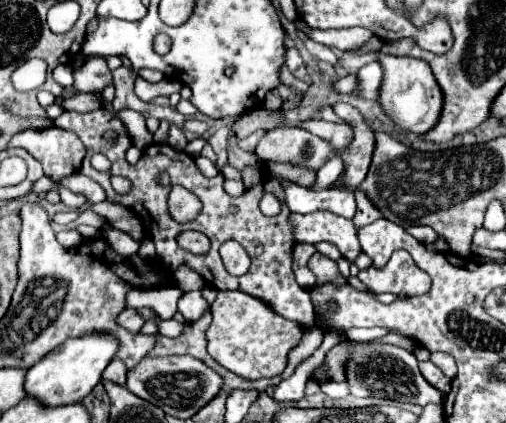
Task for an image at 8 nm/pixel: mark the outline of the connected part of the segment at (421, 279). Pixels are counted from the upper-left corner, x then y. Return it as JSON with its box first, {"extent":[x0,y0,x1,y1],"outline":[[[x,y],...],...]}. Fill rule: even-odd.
{"extent":[358,250,430,295],"outline":[[[405,250],[395,251],[384,269],[370,267],[360,271],[358,279],[376,293],[400,295],[404,291],[404,295],[422,295],[430,289],[430,277],[420,267],[416,267]]]}

